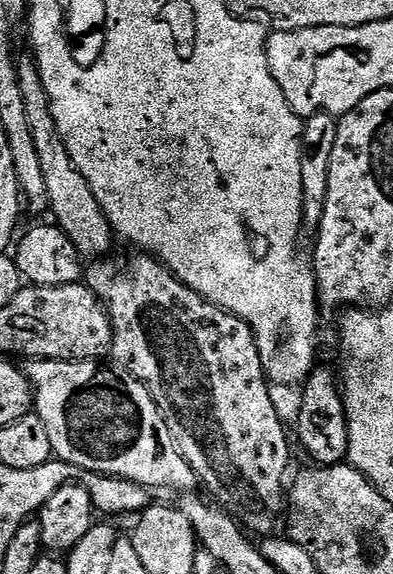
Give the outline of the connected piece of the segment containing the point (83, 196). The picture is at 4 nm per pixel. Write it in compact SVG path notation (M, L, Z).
M19 65L20 90L24 92L25 108L28 112L28 124L32 128L32 140L36 140L36 152L40 152L40 168L44 168L44 184L48 184L49 213L54 213L53 221L76 244L78 253L83 256L106 256L110 245L116 239L116 231L111 226L101 204L96 200L88 180L76 168L72 156L68 156L68 148L56 128L56 120L52 116L50 97L42 83L42 71L37 65Z

